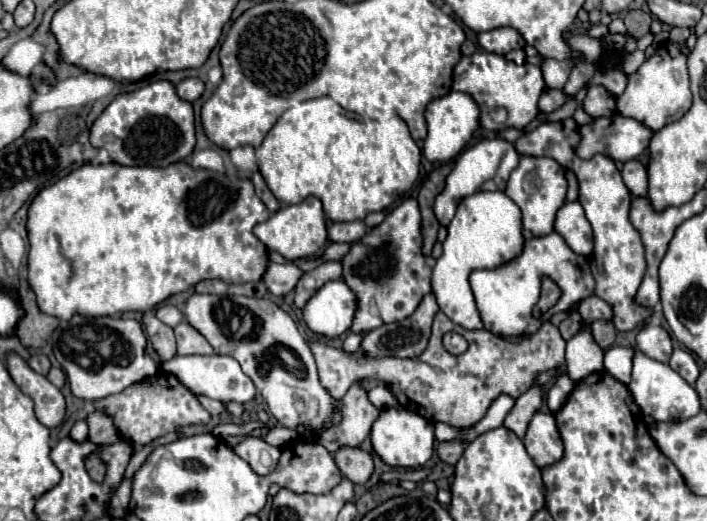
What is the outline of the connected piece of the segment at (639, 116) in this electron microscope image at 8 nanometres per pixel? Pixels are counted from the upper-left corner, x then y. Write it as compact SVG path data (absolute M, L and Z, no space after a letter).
M669 42L655 50L651 58L647 58L635 74L627 76L627 88L621 96L615 98L617 112L625 118L633 118L653 132L663 126L677 122L691 108L691 90L689 90L689 72L687 72L687 44Z

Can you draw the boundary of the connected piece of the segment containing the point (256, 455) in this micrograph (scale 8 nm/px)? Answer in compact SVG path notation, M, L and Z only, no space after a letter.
M245 436L245 440L239 442L233 450L237 456L241 456L245 462L249 462L249 466L261 476L273 472L277 466L277 460L281 456L279 448L269 446L265 440L255 438L255 436Z

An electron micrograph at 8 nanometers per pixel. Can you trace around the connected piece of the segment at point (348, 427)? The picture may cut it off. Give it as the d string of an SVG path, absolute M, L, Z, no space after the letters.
M353 384L341 398L341 410L343 420L317 436L317 442L329 452L339 450L341 446L359 446L379 416L379 410L367 400L367 392L359 384Z

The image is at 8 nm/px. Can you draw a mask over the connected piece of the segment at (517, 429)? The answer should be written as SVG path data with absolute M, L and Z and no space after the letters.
M531 386L523 396L519 396L515 400L515 406L505 416L503 426L509 428L511 432L515 432L519 438L523 438L527 432L527 424L533 418L533 414L539 410L541 402L543 402L541 386Z

